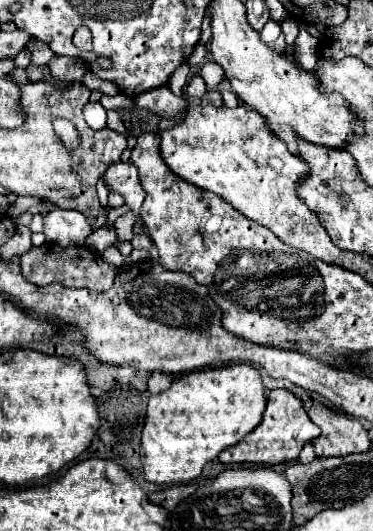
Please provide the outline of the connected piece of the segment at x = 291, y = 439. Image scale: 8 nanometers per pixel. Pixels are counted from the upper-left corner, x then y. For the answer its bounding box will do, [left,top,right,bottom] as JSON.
[219,390,321,466]

